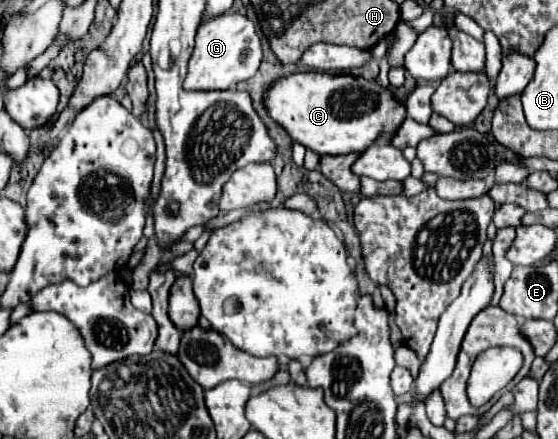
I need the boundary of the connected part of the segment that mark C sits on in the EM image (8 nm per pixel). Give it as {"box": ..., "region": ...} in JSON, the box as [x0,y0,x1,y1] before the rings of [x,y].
{"box":[264,73,406,155],"region":[[[292,73],[276,79],[264,89],[268,115],[292,137],[294,143],[318,155],[344,155],[366,151],[382,133],[390,139],[406,117],[404,105],[376,81],[342,73]]]}

